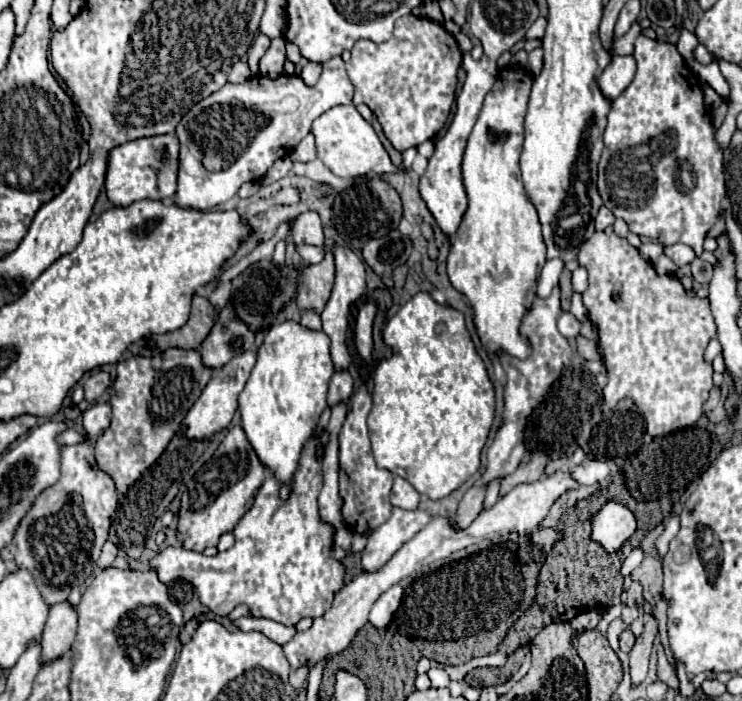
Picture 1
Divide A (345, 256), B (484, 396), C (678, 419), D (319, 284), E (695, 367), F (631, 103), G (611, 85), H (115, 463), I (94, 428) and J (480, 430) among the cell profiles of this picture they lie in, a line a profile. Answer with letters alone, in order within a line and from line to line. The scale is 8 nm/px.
A
B J
C E
D
F
G
H
I

